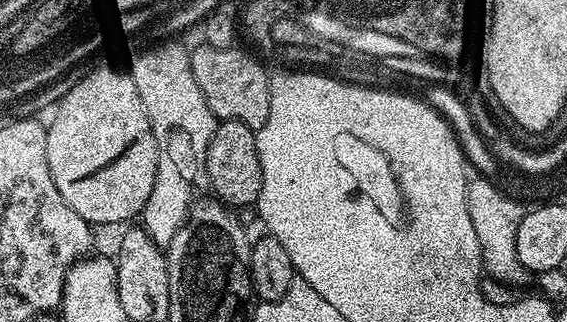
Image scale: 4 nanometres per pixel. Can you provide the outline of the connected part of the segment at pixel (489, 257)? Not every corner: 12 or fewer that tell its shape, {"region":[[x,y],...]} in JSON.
{"region":[[487,177],[467,179],[486,276],[529,277],[517,259],[524,206]]}

